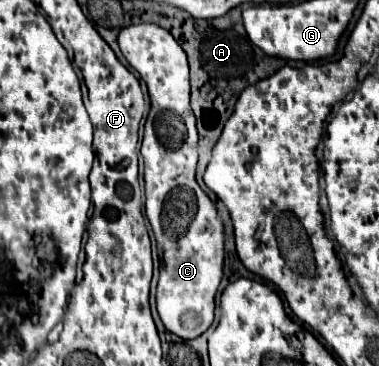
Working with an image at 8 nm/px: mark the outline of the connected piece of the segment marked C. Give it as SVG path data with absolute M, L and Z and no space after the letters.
M154 23L124 27L118 35L118 45L124 59L140 73L142 81L146 81L152 101L140 151L144 157L146 183L144 211L160 255L156 309L166 331L180 339L194 339L214 321L214 295L224 265L224 231L214 203L194 179L198 131L196 117L190 109L186 53L166 29Z

